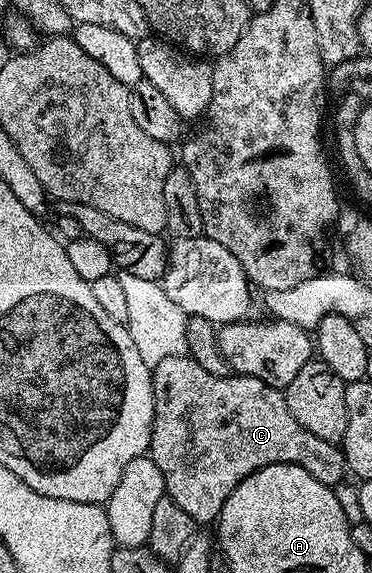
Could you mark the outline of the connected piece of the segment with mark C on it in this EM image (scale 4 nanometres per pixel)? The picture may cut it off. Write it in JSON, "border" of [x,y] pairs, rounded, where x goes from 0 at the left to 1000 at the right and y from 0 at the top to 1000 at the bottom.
{"border":[[[497,618],[492,621],[449,621],[435,625],[435,632],[414,637],[409,642],[409,679],[414,681],[414,736],[409,738],[403,794],[411,806],[425,813],[425,820],[435,820],[446,864],[468,876],[478,876],[478,883],[489,883],[489,890],[500,890],[500,897],[511,897],[511,904],[522,904],[530,916],[548,918],[548,914],[565,913],[567,908],[573,913],[589,902],[597,883],[608,876],[608,869],[618,869],[624,857],[664,831],[704,820],[715,813],[737,813],[739,810],[812,813],[812,820],[823,820],[823,827],[836,827],[844,834],[855,834],[855,841],[884,848],[906,848],[903,845],[919,843],[925,831],[930,832],[935,810],[925,803],[922,780],[914,775],[866,771],[866,764],[844,764],[844,757],[833,757],[833,750],[812,750],[812,743],[801,743],[801,736],[790,736],[790,723],[780,723],[780,716],[769,709],[761,682],[704,667],[694,660],[632,653],[610,656],[554,653],[554,646],[543,646],[543,639],[532,639],[532,632],[522,632],[513,621]]]}

